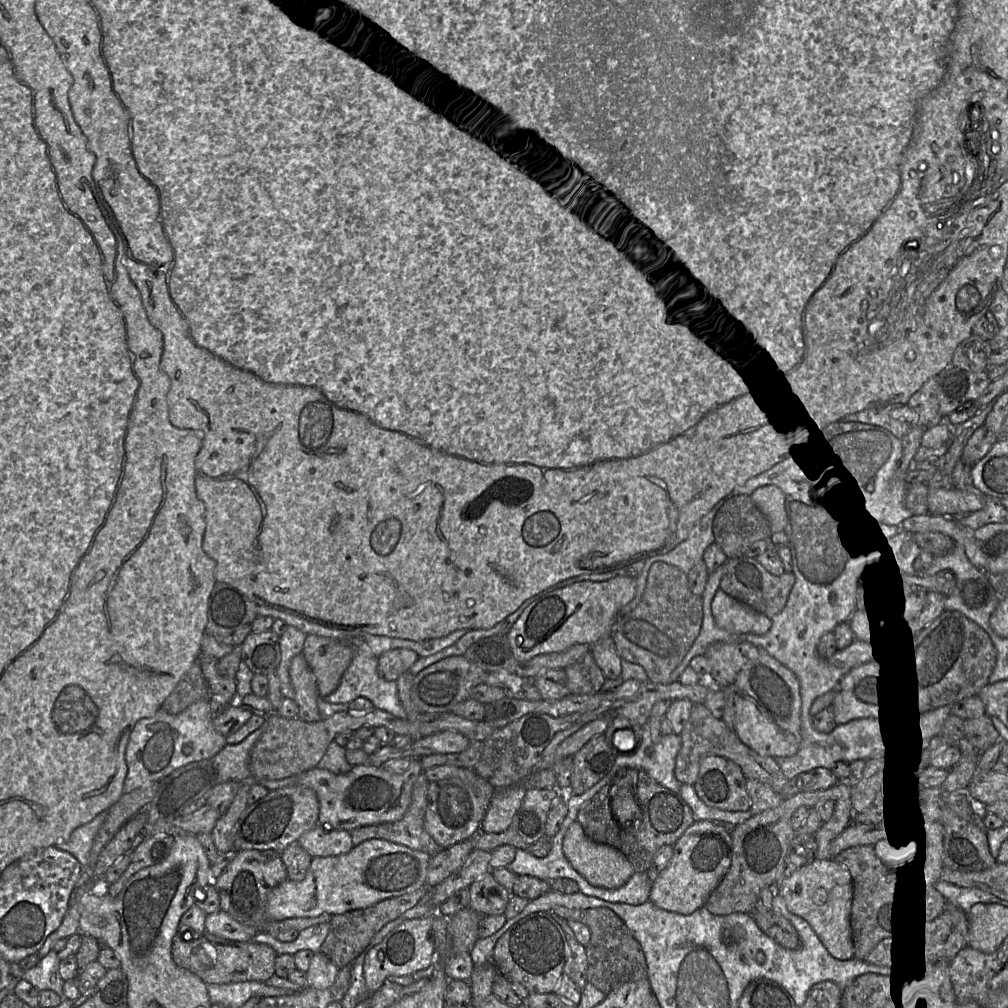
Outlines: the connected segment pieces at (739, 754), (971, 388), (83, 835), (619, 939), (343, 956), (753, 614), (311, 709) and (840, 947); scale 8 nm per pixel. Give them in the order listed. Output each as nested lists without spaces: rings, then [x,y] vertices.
[[[694,704],[680,737],[681,748],[676,757],[674,775],[682,784],[695,784],[700,761],[709,756],[719,756],[733,761],[741,768],[746,779],[757,780],[779,794],[789,781],[774,758],[761,756],[744,744],[735,731],[730,730],[722,719],[715,718],[703,704]]]
[[[952,365],[937,377],[939,412],[944,419],[965,403],[977,401],[991,383],[986,371],[965,371]]]
[[[107,810],[99,813],[92,821],[76,828],[69,838],[54,847],[71,853],[83,868],[88,867],[90,850],[106,815]]]
[[[558,907],[546,912],[553,912],[565,920],[580,922],[589,928],[590,940],[585,947],[588,963],[587,982],[605,995],[626,983],[648,979],[646,959],[640,943],[624,921],[611,909],[606,907],[589,909]]]
[[[422,887],[411,893],[382,900],[367,908],[332,915],[329,922],[329,932],[320,947],[320,952],[334,962],[339,969],[351,965],[376,933],[387,923],[413,908],[424,897],[427,889],[428,887]]]
[[[719,588],[711,604],[718,627],[732,634],[766,634],[772,619],[726,594]]]
[[[302,652],[290,663],[289,675],[294,689],[294,701],[298,706],[298,718],[305,722],[321,719],[318,708],[319,695],[316,679]]]
[[[815,859],[786,878],[776,894],[783,897],[792,914],[809,923],[831,956],[843,961],[855,958],[850,924],[853,879],[846,866],[836,859]]]

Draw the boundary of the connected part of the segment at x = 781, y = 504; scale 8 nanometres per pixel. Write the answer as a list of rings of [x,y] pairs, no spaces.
[[[776,485],[764,486],[750,495],[764,513],[772,533],[782,532],[788,523],[787,497]]]

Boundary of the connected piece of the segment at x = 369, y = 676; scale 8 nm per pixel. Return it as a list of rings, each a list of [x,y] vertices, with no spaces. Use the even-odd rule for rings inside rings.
[[[258,605],[258,615],[271,616],[283,620],[286,624],[293,626],[305,634],[315,634],[322,637],[332,638],[349,643],[354,649],[354,656],[349,667],[344,672],[337,689],[323,699],[332,704],[349,704],[353,700],[363,697],[371,701],[377,709],[386,711],[398,718],[406,718],[406,711],[399,700],[396,681],[388,681],[378,673],[378,660],[381,654],[395,648],[406,648],[415,651],[419,657],[425,657],[439,652],[452,645],[459,638],[465,635],[469,629],[458,629],[440,638],[433,638],[423,641],[415,641],[404,638],[390,637],[385,635],[374,635],[362,630],[344,630],[329,628],[320,624],[309,622],[298,616],[282,612],[278,609]]]

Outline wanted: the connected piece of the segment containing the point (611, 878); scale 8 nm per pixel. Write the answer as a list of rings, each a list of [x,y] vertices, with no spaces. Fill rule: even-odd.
[[[576,820],[569,825],[564,835],[562,851],[571,866],[596,887],[620,888],[634,873],[632,865],[622,852],[611,846],[591,841],[586,837],[581,825]]]

